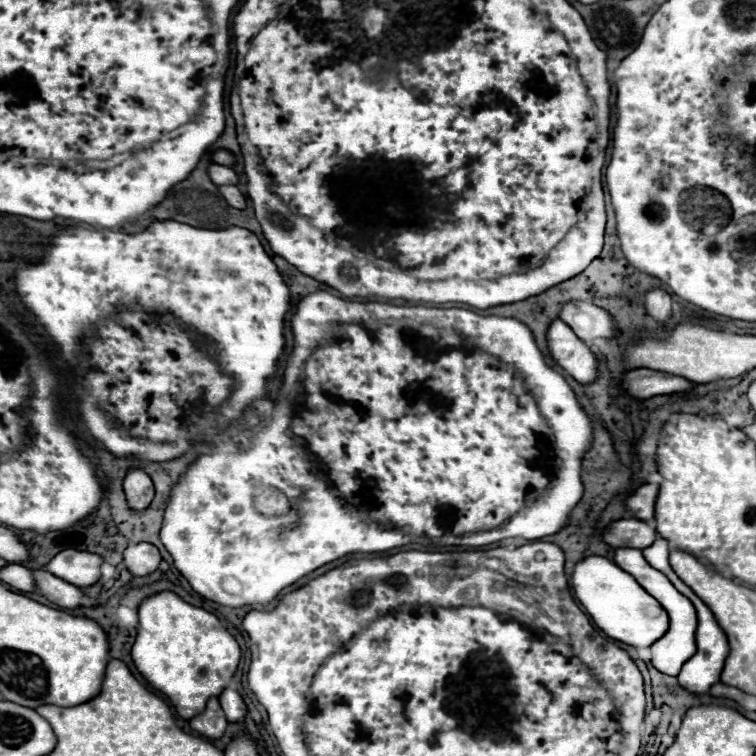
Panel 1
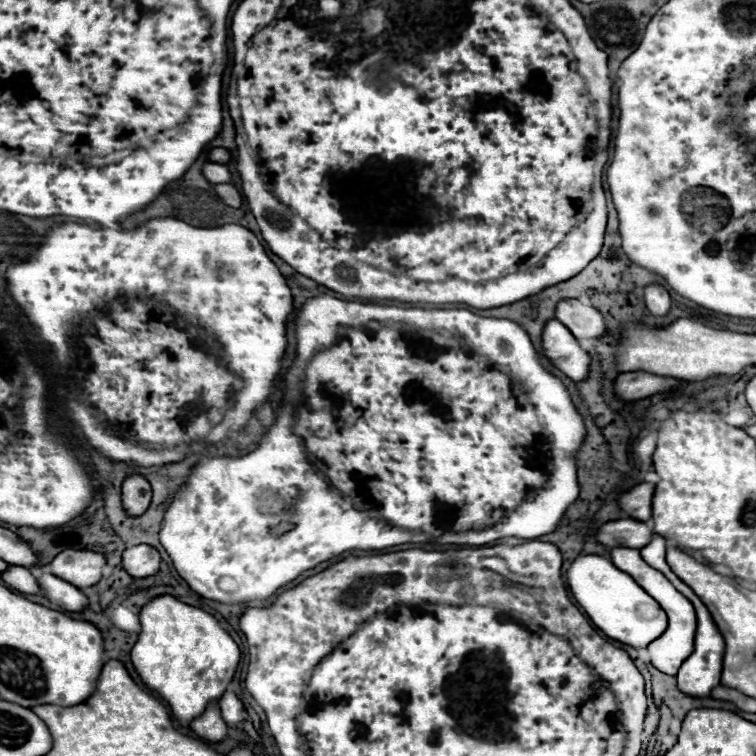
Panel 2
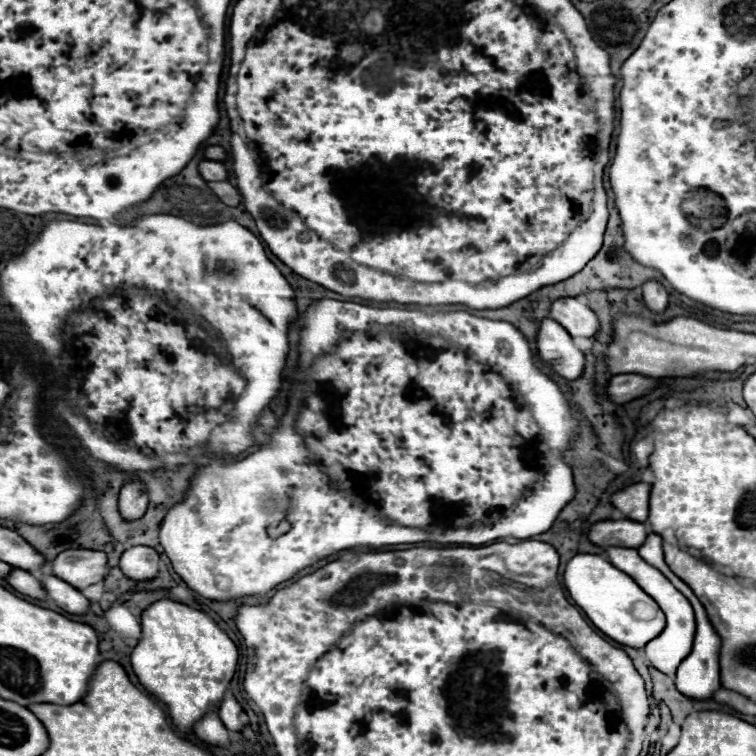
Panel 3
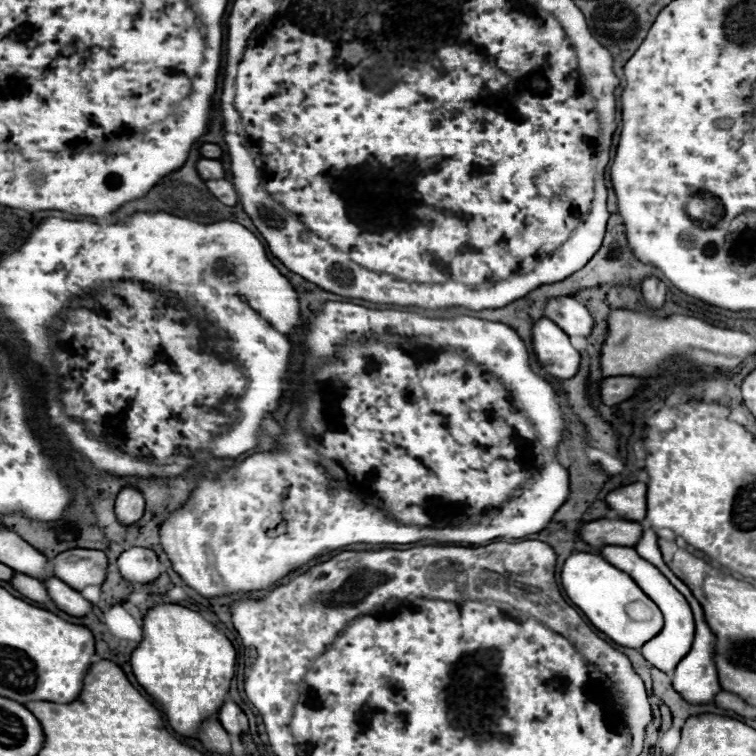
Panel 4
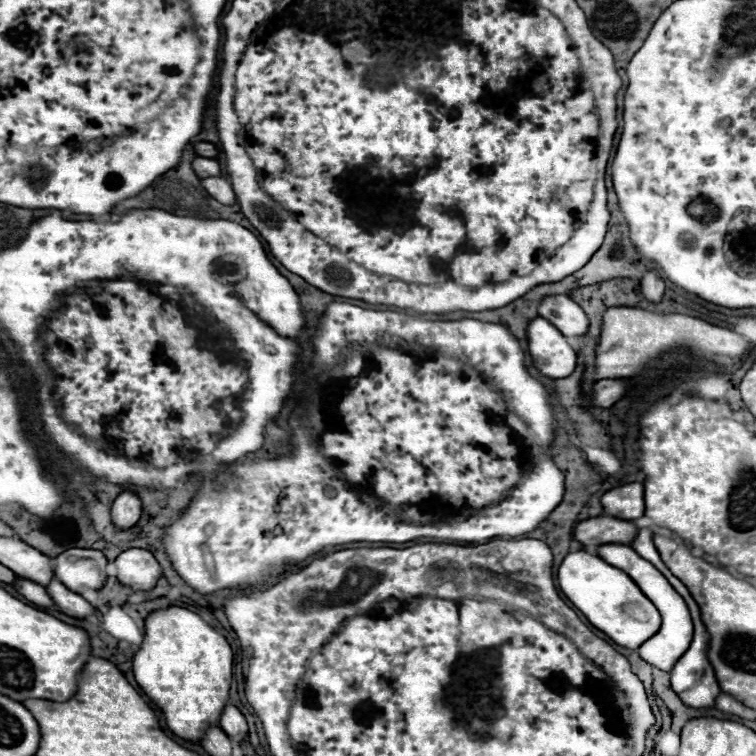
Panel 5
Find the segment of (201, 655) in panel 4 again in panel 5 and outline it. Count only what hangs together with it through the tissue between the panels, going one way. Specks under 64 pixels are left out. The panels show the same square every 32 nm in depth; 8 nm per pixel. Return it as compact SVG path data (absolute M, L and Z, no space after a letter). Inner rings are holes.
M168 606L146 616L144 642L132 658L136 682L162 710L168 728L188 742L200 742L208 724L220 720L232 682L234 650L228 640L206 624L198 614Z

